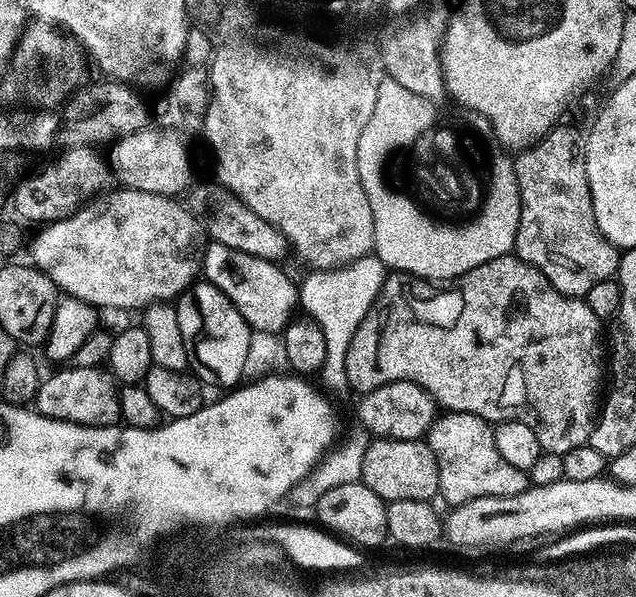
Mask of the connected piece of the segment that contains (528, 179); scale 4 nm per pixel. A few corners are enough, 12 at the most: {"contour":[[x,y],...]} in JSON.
{"contour":[[583,133],[516,154],[516,256],[564,297],[610,280]]}

